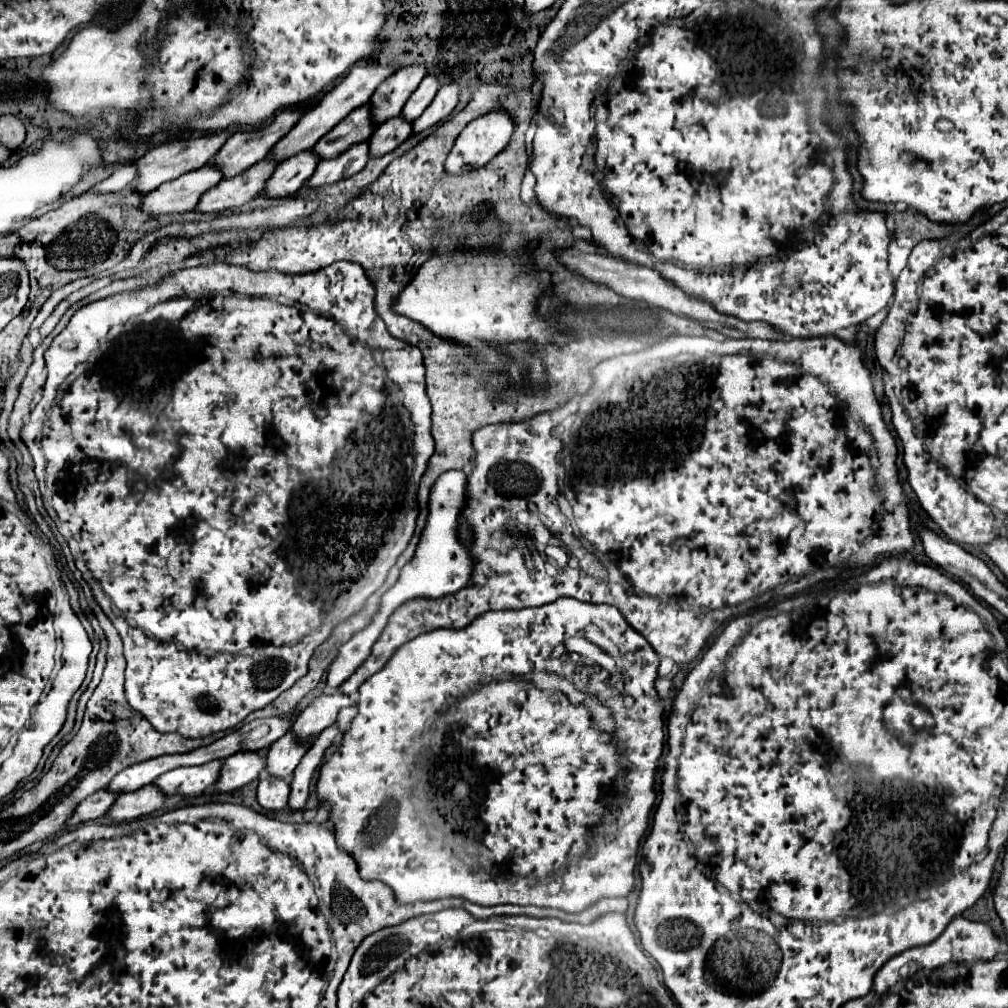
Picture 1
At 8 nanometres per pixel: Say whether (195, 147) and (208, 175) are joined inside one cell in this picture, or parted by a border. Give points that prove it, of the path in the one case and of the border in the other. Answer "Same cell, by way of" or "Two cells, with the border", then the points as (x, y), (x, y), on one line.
Two cells, with the border (155, 190), (162, 184), (175, 180), (182, 176), (182, 174), (187, 174), (192, 170), (198, 170), (198, 168), (205, 166), (208, 162), (213, 161)

